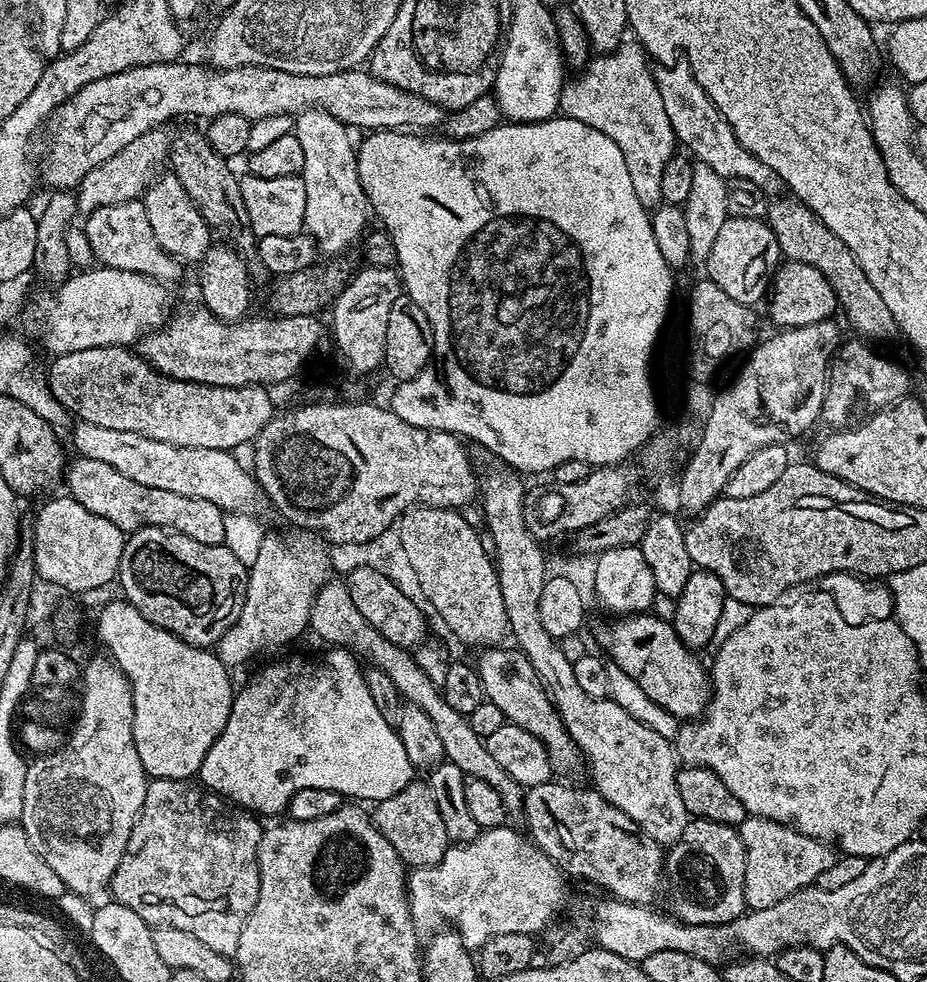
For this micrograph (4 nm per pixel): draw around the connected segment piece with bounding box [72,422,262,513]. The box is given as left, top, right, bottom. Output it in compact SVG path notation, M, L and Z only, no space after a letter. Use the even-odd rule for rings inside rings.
M83 422L75 425L72 432L72 444L79 455L86 458L98 458L114 466L114 470L142 482L142 486L154 486L154 490L171 490L174 494L186 494L194 498L206 498L214 502L225 513L251 509L256 499L261 499L260 485L247 467L243 468L229 450L202 450L174 446L170 442L158 442L142 434L130 434L109 430L107 426L94 426Z

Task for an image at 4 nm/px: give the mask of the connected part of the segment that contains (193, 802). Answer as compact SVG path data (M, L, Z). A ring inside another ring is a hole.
M149 779L146 798L144 799L140 816L136 819L130 838L126 842L126 850L122 854L122 862L118 862L118 870L112 875L112 883L110 885L111 899L122 906L130 906L130 910L147 914L153 921L156 919L156 922L173 924L176 928L181 928L190 934L194 934L194 938L198 938L198 942L204 943L205 946L210 946L210 950L218 950L218 954L229 958L235 957L238 950L238 938L242 934L242 926L246 926L246 918L250 918L250 910L254 910L254 902L258 898L258 882L260 881L258 846L260 845L262 824L259 824L256 820L259 819L255 815L249 814L239 807L229 806L217 793L208 791L207 788L199 783L189 782L188 780Z

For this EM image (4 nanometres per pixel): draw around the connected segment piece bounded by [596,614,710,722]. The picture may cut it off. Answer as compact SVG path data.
M624 614L613 624L608 624L600 633L597 634L596 640L601 644L603 655L607 657L619 671L630 674L642 690L655 704L662 706L671 716L675 716L681 722L691 721L699 717L704 709L708 707L710 699L710 676L702 665L696 661L697 653L693 649L687 648L684 643L676 637L676 630L671 623L663 621L653 614Z

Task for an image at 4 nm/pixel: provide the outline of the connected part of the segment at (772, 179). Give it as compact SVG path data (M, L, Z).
M679 62L673 68L652 68L652 76L656 80L658 86L658 94L662 94L662 106L666 106L666 118L670 118L670 126L674 130L677 141L681 145L684 144L693 152L691 155L697 161L706 166L710 166L710 170L714 170L714 174L723 176L729 182L738 179L745 179L752 182L754 186L763 191L765 194L772 194L775 188L778 188L778 181L775 174L767 168L764 163L756 156L751 156L738 142L738 138L734 134L734 130L726 122L726 118L722 118L722 114L718 110L718 106L714 106L712 99L706 94L706 90L702 90L702 86L698 86L698 82L694 78L694 74L687 66L687 63Z

